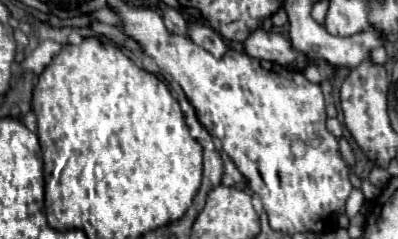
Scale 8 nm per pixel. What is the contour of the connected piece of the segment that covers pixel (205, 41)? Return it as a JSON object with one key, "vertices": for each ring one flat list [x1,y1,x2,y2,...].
{"vertices":[[194,18,188,20,188,38,216,58,224,56,226,52,226,44,222,42,222,36,200,20,194,20]]}

